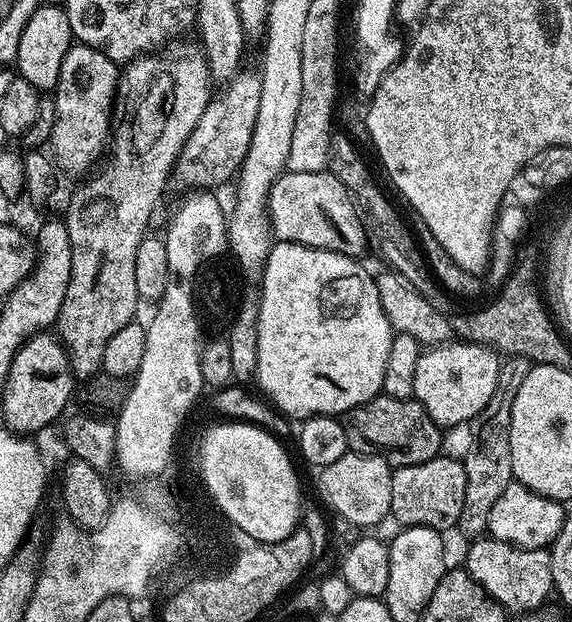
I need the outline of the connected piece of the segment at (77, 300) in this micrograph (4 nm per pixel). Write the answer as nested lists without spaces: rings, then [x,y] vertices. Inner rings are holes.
[[[142,56],[124,67],[117,83],[115,129],[111,134],[111,153],[102,174],[94,173],[69,198],[63,221],[71,240],[71,280],[63,308],[55,323],[55,334],[65,349],[69,368],[78,379],[88,380],[102,369],[107,344],[121,328],[138,317],[139,299],[135,288],[135,251],[147,237],[149,217],[169,184],[173,167],[184,142],[203,115],[210,99],[209,65],[204,57],[177,58],[172,62],[161,56]]]

